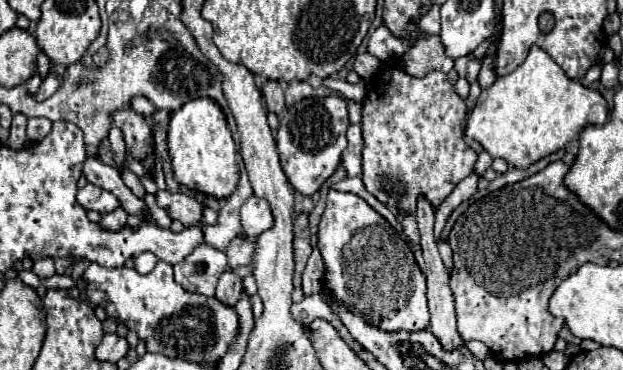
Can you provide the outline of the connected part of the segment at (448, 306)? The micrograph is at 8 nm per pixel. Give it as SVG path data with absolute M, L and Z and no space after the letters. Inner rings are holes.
M419 199L417 203L417 225L419 225L419 233L421 233L421 249L423 249L423 259L427 265L425 277L427 277L427 299L429 299L429 311L431 311L431 323L429 329L431 333L439 339L439 343L443 345L443 349L451 351L463 345L463 339L457 333L457 319L455 319L455 303L453 303L453 295L451 295L451 287L449 287L449 271L445 269L439 251L437 251L437 243L433 239L433 207L427 199Z

